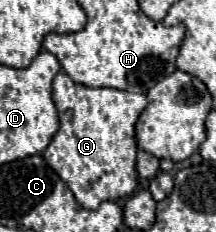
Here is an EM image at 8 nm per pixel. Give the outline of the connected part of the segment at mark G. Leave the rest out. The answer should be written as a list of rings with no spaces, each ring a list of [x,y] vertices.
[[[65,72],[53,80],[53,100],[59,112],[61,128],[45,148],[45,162],[67,182],[77,202],[95,210],[105,200],[123,200],[137,186],[137,142],[135,124],[147,108],[145,94],[89,88],[73,82]]]

